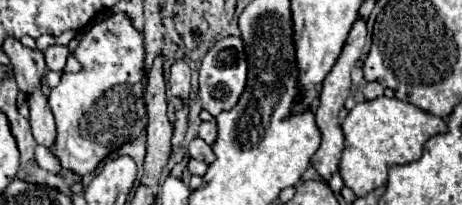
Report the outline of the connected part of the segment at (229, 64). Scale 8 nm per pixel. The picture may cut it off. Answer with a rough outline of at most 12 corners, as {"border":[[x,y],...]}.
{"border":[[242,38],[218,40],[202,60],[200,104],[212,116],[244,92]]}

